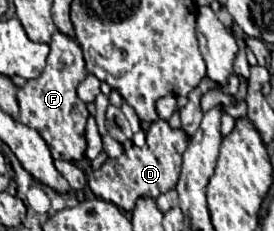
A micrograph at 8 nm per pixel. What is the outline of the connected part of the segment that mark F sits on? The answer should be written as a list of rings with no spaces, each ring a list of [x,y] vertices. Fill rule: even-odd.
[[[59,31],[53,35],[49,47],[51,53],[47,57],[45,71],[37,79],[27,81],[17,93],[17,101],[21,107],[19,121],[35,129],[45,139],[55,161],[63,159],[79,163],[85,159],[85,149],[87,149],[85,125],[89,117],[85,103],[77,97],[77,85],[87,77],[85,61],[79,43],[75,39],[69,39],[67,35],[61,35]]]

